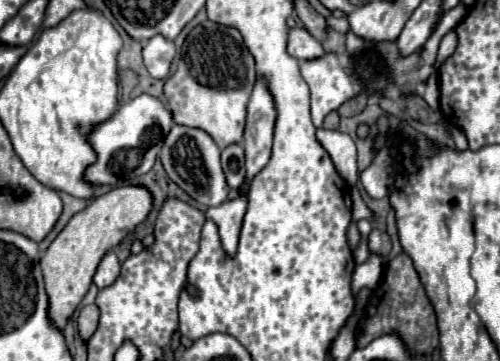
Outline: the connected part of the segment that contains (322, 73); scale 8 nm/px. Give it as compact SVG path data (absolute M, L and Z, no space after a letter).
M326 52L316 60L300 62L302 78L310 86L310 104L314 126L322 126L322 120L328 112L338 110L348 98L354 98L361 92L361 87L354 85L350 76L342 70L338 54Z

